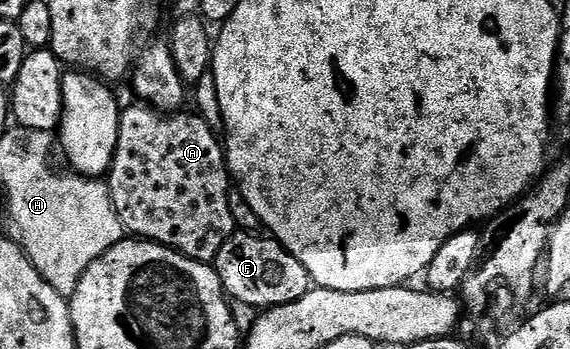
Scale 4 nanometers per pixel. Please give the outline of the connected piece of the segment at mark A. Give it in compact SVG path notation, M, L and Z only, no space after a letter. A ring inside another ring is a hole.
M134 102L122 109L119 114L119 133L117 134L117 150L115 157L111 163L111 171L105 177L105 183L109 191L111 191L111 201L117 210L117 218L121 218L124 229L132 237L151 240L154 244L163 244L167 248L171 248L174 252L179 252L183 256L193 258L202 264L211 264L217 258L217 254L221 254L221 246L225 246L225 242L230 236L237 231L233 215L229 210L229 192L233 188L231 174L227 170L227 153L224 145L217 137L216 129L211 128L205 122L205 118L196 114L194 111L176 110L172 113L161 112L157 108L150 107L142 102Z

